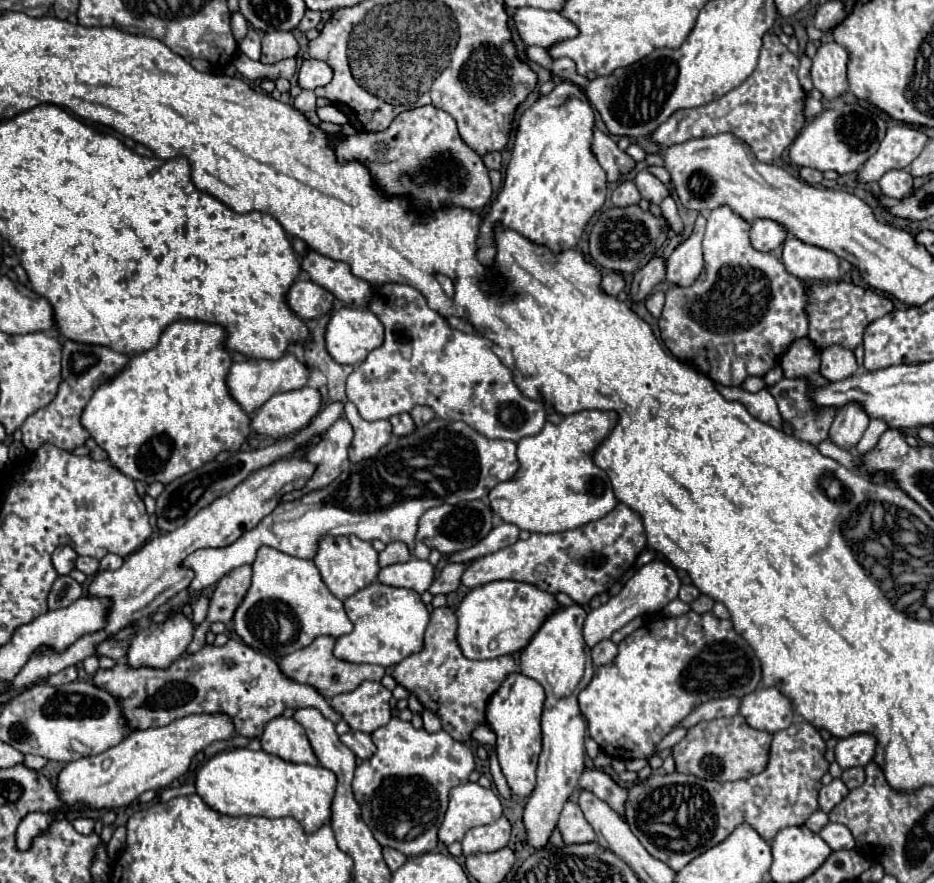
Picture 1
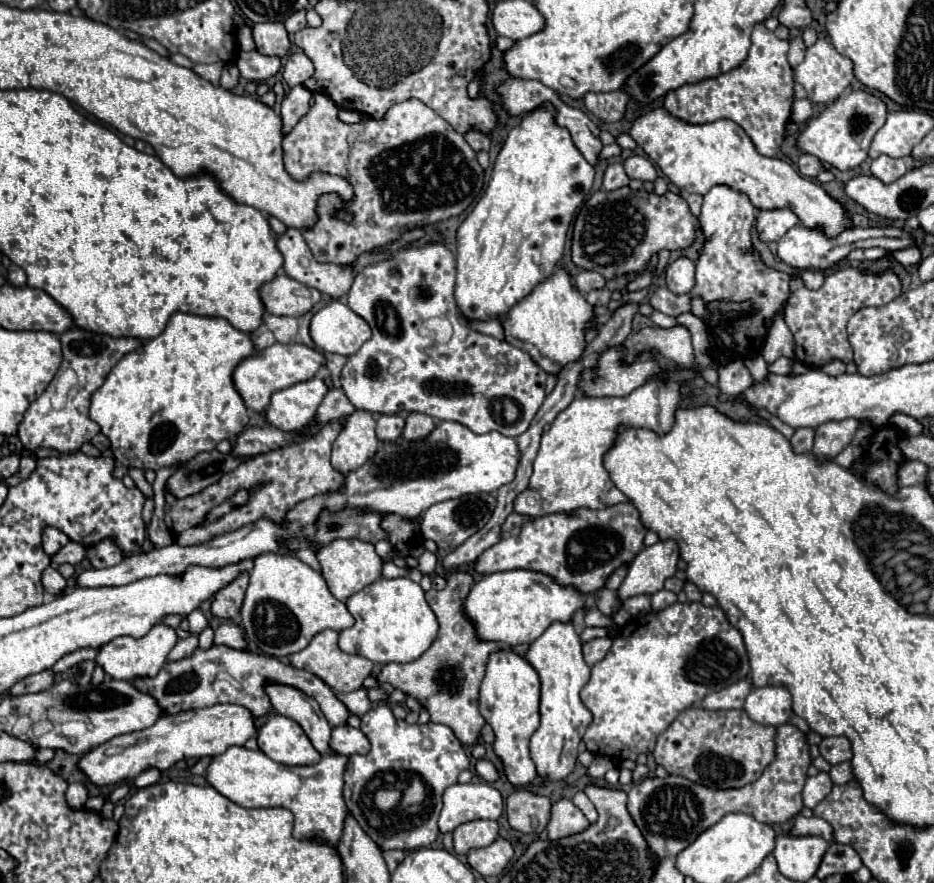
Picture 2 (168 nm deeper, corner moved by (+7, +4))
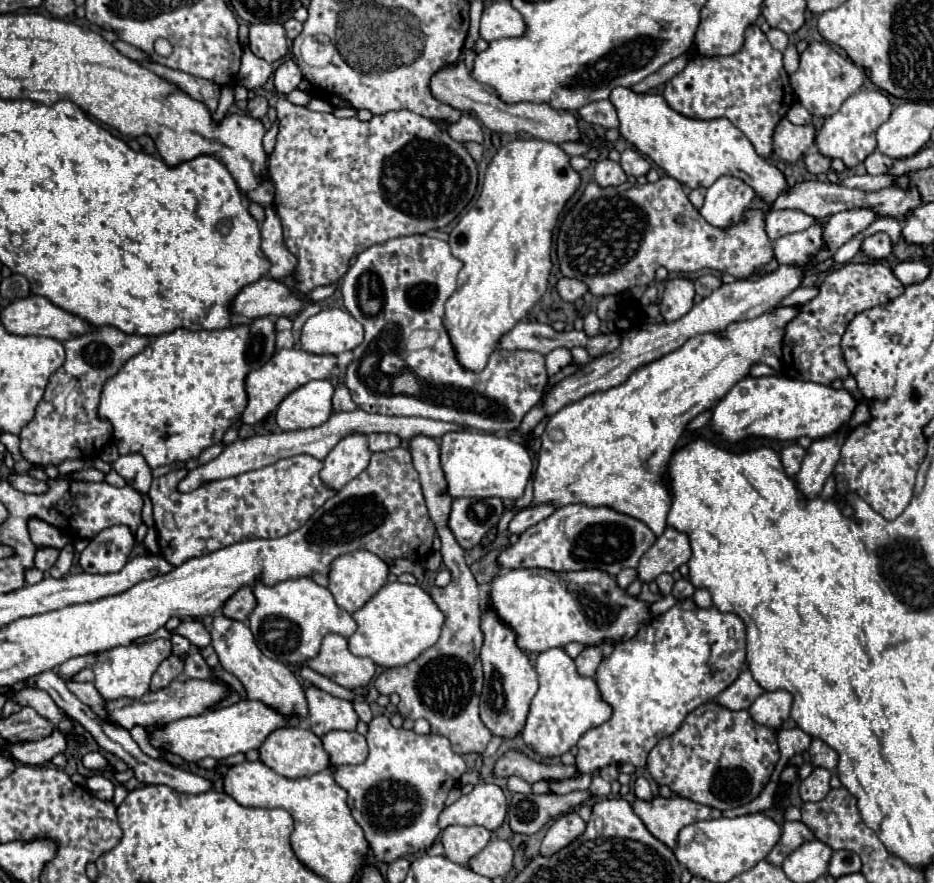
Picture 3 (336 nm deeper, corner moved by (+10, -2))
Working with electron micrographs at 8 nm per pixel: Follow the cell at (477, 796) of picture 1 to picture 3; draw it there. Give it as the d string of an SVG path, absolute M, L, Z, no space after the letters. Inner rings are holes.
M481 782L473 792L461 796L451 806L445 806L439 816L439 828L445 830L451 824L459 826L483 826L487 830L497 830L507 814L507 800L499 786Z

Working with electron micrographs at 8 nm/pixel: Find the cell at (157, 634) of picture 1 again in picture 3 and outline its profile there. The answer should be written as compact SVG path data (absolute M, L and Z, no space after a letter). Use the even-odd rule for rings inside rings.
M159 638L159 640L139 642L139 644L131 644L131 646L117 646L117 648L105 650L105 652L71 658L65 664L61 664L57 672L63 680L69 680L81 668L91 668L95 672L95 688L99 690L103 700L117 700L117 698L123 698L123 696L141 698L149 690L153 672L169 656L171 656L171 642Z

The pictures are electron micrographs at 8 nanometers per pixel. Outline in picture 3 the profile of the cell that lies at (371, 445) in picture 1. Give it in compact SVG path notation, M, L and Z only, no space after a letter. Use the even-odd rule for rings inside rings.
M365 434L345 436L323 460L325 466L321 470L321 480L329 488L339 490L355 476L359 476L363 468L367 468L369 458L371 458L371 450Z

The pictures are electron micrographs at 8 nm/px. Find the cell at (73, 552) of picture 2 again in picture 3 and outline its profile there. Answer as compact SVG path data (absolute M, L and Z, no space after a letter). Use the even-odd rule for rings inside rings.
M41 548L41 550L37 550L37 554L35 554L35 566L37 566L39 570L47 572L47 570L57 562L57 558L59 558L59 552L57 552L55 548Z

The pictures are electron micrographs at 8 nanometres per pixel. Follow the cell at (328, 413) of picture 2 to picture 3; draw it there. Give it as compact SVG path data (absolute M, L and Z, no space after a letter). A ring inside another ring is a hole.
M339 386L335 388L335 394L333 394L333 410L335 412L351 412L355 410L355 402L351 400L351 394L345 386Z

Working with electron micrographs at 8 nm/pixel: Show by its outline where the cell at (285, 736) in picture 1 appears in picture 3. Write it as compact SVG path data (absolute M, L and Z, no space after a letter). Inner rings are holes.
M283 726L277 728L267 736L267 740L259 748L261 762L267 764L273 772L287 776L287 778L301 778L301 776L311 776L329 766L329 756L325 754L321 746L321 738L315 736L311 730L299 728L299 726Z

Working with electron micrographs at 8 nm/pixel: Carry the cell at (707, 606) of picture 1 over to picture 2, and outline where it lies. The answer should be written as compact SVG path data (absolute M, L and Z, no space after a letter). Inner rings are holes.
M684 582L684 588L678 594L678 600L680 602L698 602L700 598L702 598L702 592L692 582Z

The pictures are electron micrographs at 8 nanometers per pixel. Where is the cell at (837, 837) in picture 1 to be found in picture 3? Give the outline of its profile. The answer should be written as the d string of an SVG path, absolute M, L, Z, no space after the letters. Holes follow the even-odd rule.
M785 822L783 832L775 848L769 852L767 860L775 866L779 866L795 848L799 848L803 842L811 842L815 834L803 824L803 822Z

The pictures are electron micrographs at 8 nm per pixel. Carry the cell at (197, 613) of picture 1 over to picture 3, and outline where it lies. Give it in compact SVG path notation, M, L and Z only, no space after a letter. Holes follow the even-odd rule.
M185 620L185 622L181 622L181 624L177 626L175 632L181 634L181 636L185 636L185 638L187 638L191 644L195 644L197 648L203 648L203 646L207 646L207 644L211 642L207 628L205 628L199 620Z

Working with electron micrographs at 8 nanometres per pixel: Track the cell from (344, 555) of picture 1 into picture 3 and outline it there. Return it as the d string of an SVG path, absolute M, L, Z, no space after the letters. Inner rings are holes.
M355 550L349 554L337 556L331 562L331 568L327 574L329 590L331 590L339 608L343 608L347 612L355 612L387 582L387 574L389 574L389 568L379 556L375 556L373 552L367 552L367 550Z

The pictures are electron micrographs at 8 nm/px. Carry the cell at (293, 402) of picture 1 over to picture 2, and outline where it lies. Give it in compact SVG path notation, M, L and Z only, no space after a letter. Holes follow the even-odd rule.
M320 378L298 382L290 388L278 390L266 410L266 418L280 430L302 430L316 418L316 408L324 400L328 386Z

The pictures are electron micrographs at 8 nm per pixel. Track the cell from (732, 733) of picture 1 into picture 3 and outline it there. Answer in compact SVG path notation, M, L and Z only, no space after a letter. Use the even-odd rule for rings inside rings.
M717 702L695 708L679 730L649 752L647 770L661 786L667 784L675 794L693 802L729 810L743 806L759 796L779 762L775 730L751 720L747 710L731 712Z

